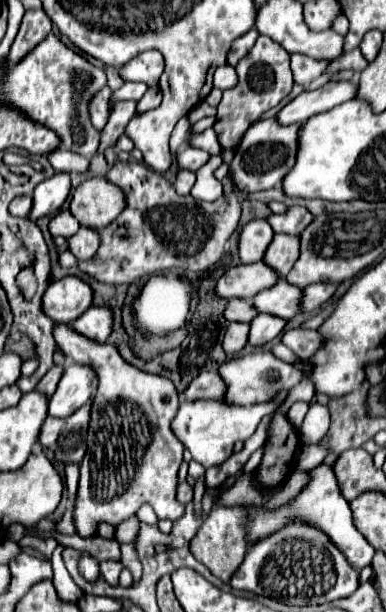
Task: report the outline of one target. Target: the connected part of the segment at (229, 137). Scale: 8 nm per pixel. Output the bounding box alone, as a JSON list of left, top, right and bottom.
[214,36,294,152]

